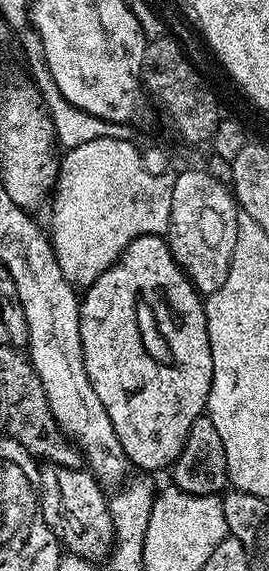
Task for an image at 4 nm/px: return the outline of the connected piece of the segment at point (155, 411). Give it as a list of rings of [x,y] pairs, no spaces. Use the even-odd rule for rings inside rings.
[[[158,234],[130,242],[117,261],[82,295],[79,323],[85,372],[93,392],[105,404],[109,420],[113,420],[128,463],[140,471],[166,471],[177,460],[181,448],[185,448],[193,420],[204,417],[213,380],[213,356],[203,304],[199,291],[171,255],[166,237]]]

